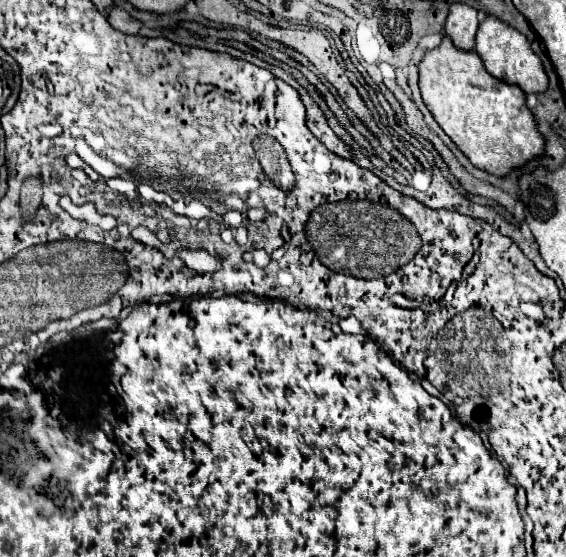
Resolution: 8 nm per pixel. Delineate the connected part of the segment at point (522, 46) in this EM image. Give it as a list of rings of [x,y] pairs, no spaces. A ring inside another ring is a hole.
[[[486,16],[484,22],[478,26],[476,48],[474,50],[482,58],[486,70],[494,78],[498,78],[498,80],[502,80],[506,84],[516,84],[526,94],[540,94],[540,92],[544,92],[548,88],[548,76],[546,76],[546,72],[542,68],[540,58],[530,50],[530,44],[528,44],[526,36],[522,36],[518,30],[504,24],[496,16]]]

